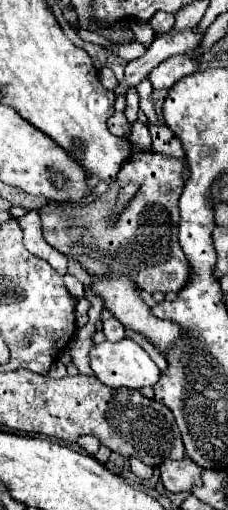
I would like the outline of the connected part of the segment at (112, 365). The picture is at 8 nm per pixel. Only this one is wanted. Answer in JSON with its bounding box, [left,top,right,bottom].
[91,337,161,389]

